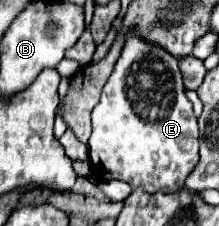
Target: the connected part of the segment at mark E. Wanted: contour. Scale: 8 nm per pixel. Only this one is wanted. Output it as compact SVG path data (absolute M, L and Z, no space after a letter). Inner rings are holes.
M134 28L128 30L114 72L104 86L98 106L92 110L92 136L88 140L92 174L98 180L124 180L132 188L142 188L150 194L156 190L180 190L198 162L198 136L198 120L186 98L180 60L162 46L142 38Z

